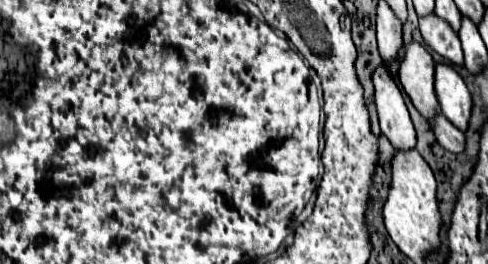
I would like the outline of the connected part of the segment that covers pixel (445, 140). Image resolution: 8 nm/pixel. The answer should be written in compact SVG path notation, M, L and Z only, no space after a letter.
M436 114L432 118L432 130L434 130L434 136L438 140L438 144L448 150L448 152L462 152L464 150L464 134L462 130L458 130L444 114Z

